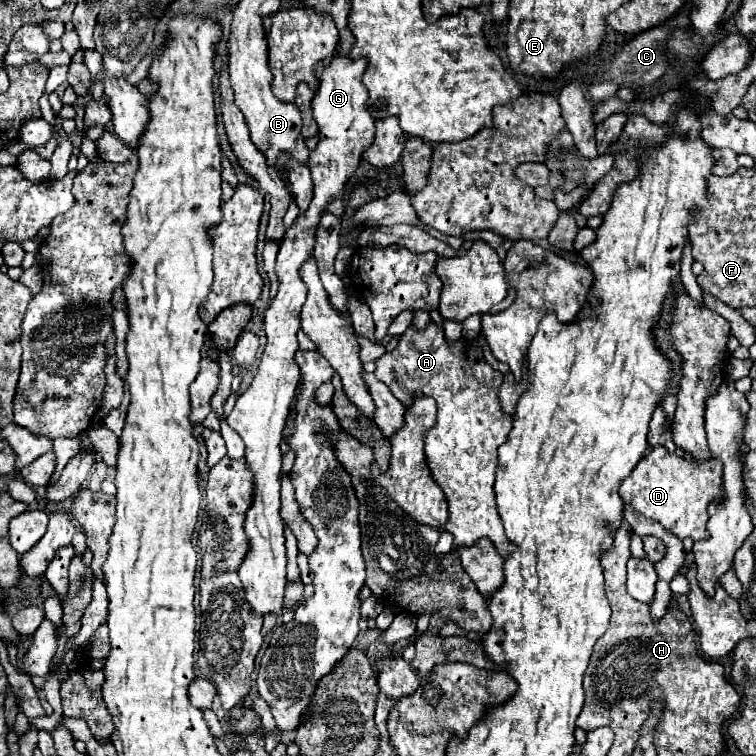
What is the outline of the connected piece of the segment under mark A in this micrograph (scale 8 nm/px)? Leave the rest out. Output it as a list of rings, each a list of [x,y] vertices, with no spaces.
[[[429,322],[429,326],[423,332],[417,332],[413,326],[409,326],[407,332],[399,338],[397,348],[393,352],[383,354],[379,360],[375,360],[375,364],[377,364],[375,376],[381,382],[385,382],[389,390],[405,406],[411,406],[413,396],[417,392],[423,396],[431,396],[437,402],[437,424],[427,434],[425,454],[427,454],[427,464],[431,468],[431,474],[441,484],[449,502],[449,518],[443,524],[443,530],[453,534],[453,550],[461,546],[473,546],[477,540],[487,538],[495,544],[499,556],[507,558],[513,552],[513,544],[507,540],[503,532],[503,524],[497,514],[495,492],[493,492],[493,480],[497,470],[497,448],[507,442],[507,436],[513,428],[513,418],[503,414],[499,402],[499,388],[503,382],[503,374],[493,370],[487,364],[477,340],[461,338],[459,342],[449,344],[445,340],[443,330],[433,322]]]

